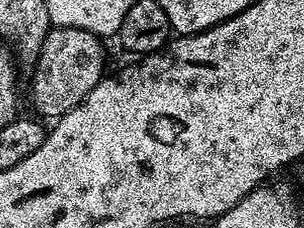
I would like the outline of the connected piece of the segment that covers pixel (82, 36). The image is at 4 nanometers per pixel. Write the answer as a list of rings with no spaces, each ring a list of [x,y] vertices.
[[[58,26],[49,29],[46,40],[42,44],[42,52],[36,58],[36,65],[31,71],[31,74],[33,73],[32,106],[41,119],[61,118],[99,84],[106,74],[104,46],[105,43],[101,39],[82,28]]]

